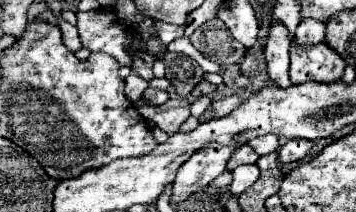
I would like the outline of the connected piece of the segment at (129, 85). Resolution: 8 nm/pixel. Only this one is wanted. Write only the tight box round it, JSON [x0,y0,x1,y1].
[126,74,148,102]

